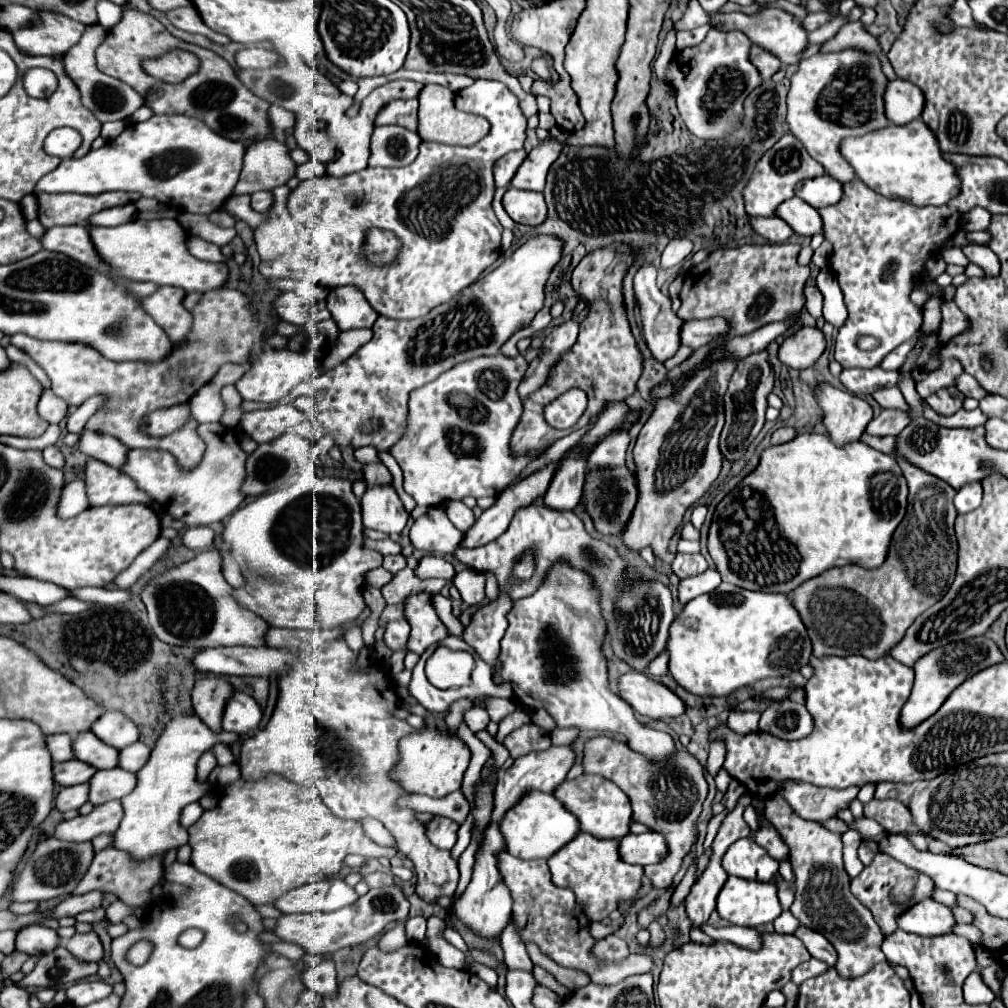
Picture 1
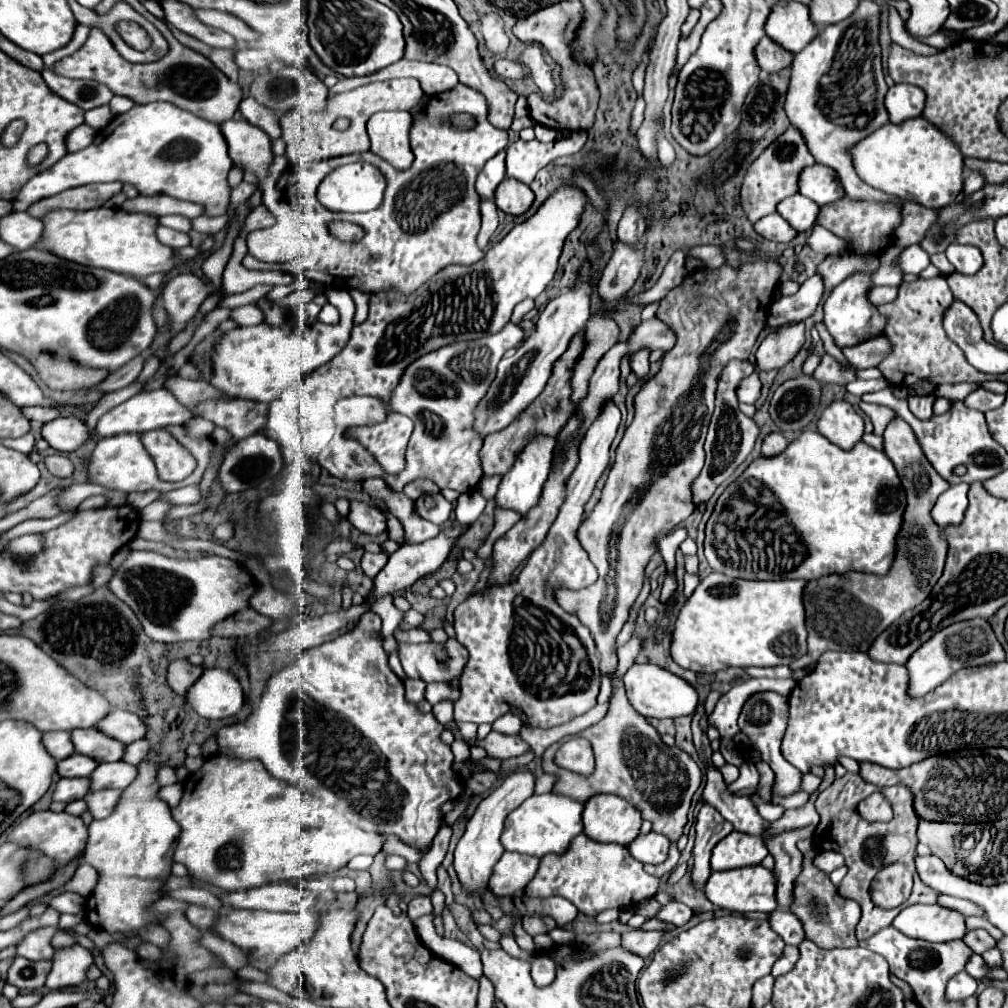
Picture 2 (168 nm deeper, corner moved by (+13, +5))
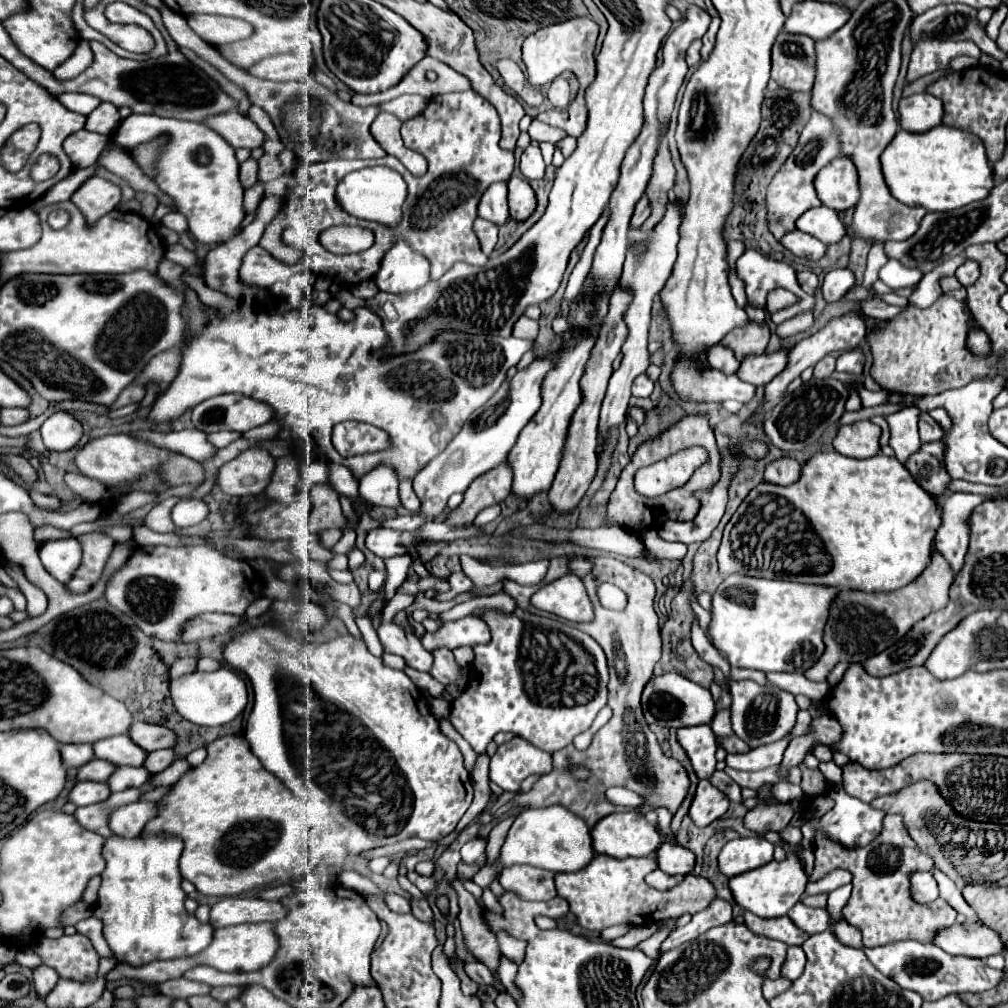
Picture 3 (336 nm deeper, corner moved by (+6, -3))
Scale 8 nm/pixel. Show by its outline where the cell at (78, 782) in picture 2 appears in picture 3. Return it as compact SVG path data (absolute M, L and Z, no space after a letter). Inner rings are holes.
M85 781L85 783L75 783L75 787L71 789L67 801L75 803L77 807L83 805L93 805L93 803L101 803L111 795L107 783L95 783L95 781Z

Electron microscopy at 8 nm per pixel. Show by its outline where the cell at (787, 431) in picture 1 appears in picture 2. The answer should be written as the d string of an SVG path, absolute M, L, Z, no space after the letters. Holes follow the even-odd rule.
M770 433L762 443L762 455L776 457L776 453L782 453L786 447L788 447L788 441L780 433Z

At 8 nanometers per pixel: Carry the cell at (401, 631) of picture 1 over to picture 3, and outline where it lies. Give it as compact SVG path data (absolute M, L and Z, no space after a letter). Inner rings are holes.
M439 647L439 649L433 651L433 657L435 657L435 663L430 670L432 677L443 685L459 683L461 689L463 689L465 687L465 677L463 677L461 667L457 665L453 653L447 647Z

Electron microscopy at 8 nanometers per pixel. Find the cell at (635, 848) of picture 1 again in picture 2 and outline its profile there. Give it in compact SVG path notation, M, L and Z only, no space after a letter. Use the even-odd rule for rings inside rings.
M652 831L648 835L638 835L630 843L628 849L630 849L630 853L634 853L634 857L638 857L638 861L660 865L668 857L668 847L670 847L670 841L666 837L662 837L660 833Z

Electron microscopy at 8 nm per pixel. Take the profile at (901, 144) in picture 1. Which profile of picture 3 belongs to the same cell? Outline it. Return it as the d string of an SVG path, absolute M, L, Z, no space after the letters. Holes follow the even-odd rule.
M945 125L925 133L899 131L881 153L881 173L897 201L911 207L919 205L927 211L953 211L981 201L995 185L983 143L973 133Z

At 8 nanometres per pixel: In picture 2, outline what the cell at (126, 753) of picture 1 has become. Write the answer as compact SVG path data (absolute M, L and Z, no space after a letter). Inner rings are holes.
M140 739L140 741L134 741L126 747L126 753L124 753L124 761L128 761L130 765L138 765L146 759L150 751L150 743L146 739Z

